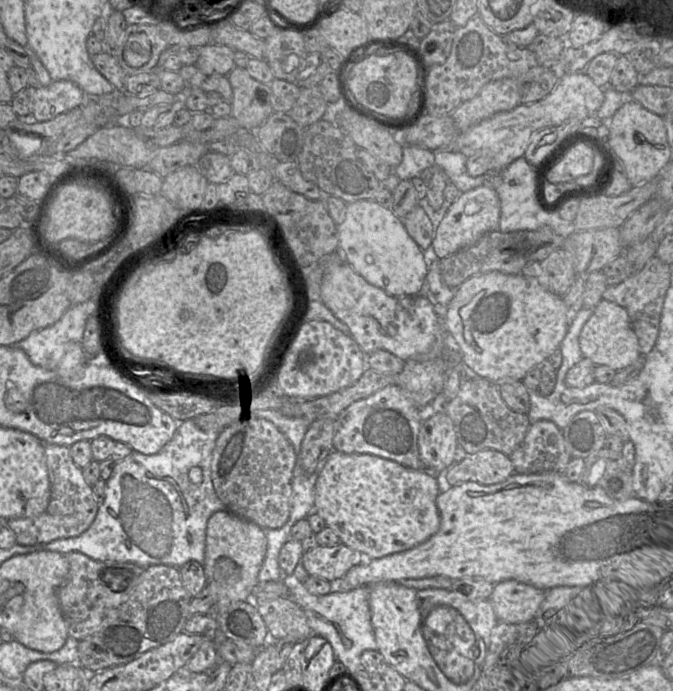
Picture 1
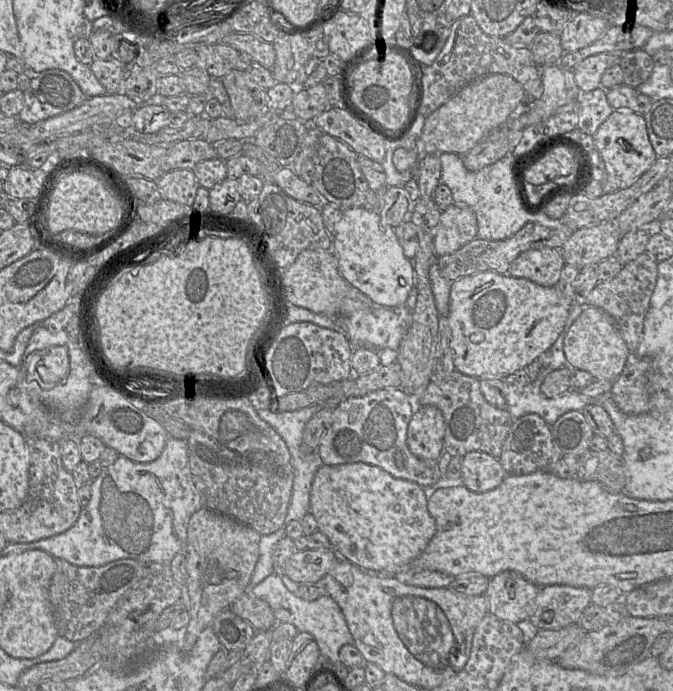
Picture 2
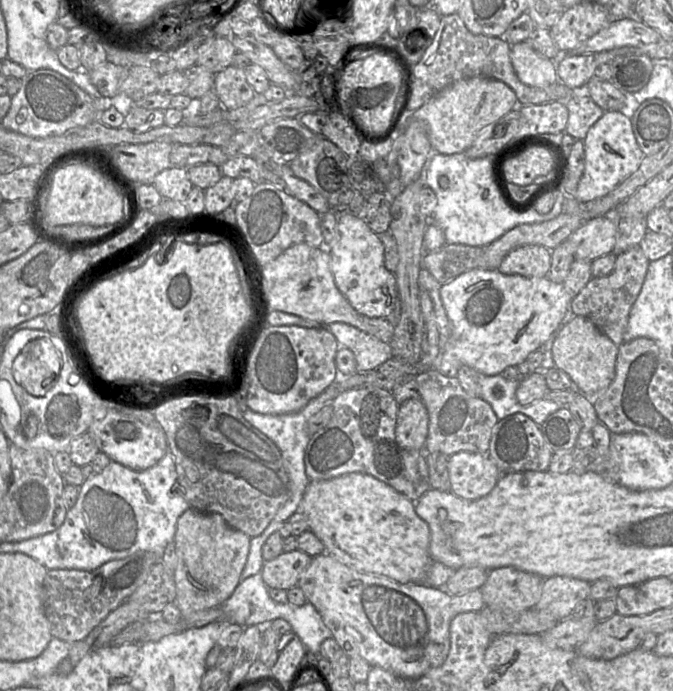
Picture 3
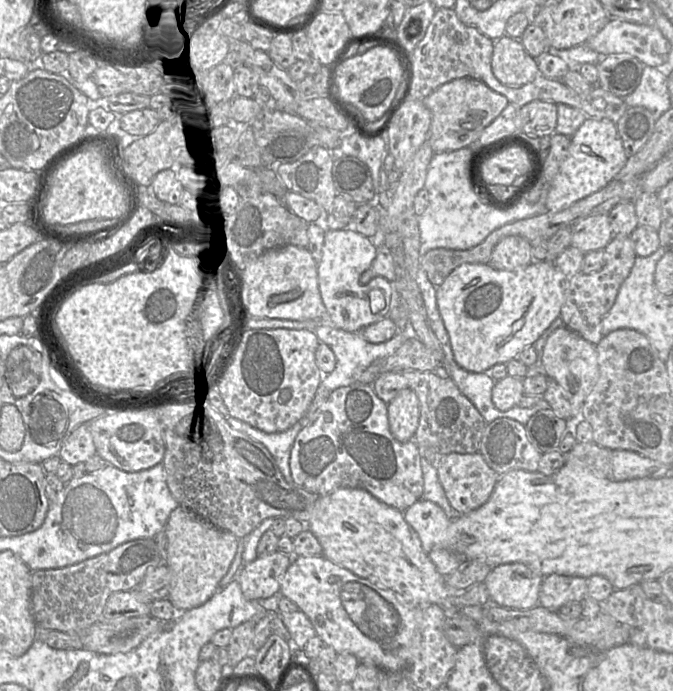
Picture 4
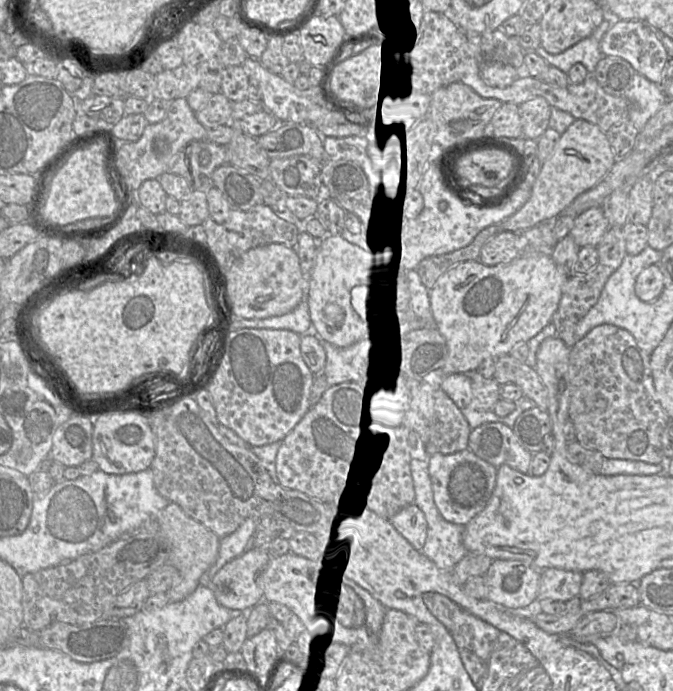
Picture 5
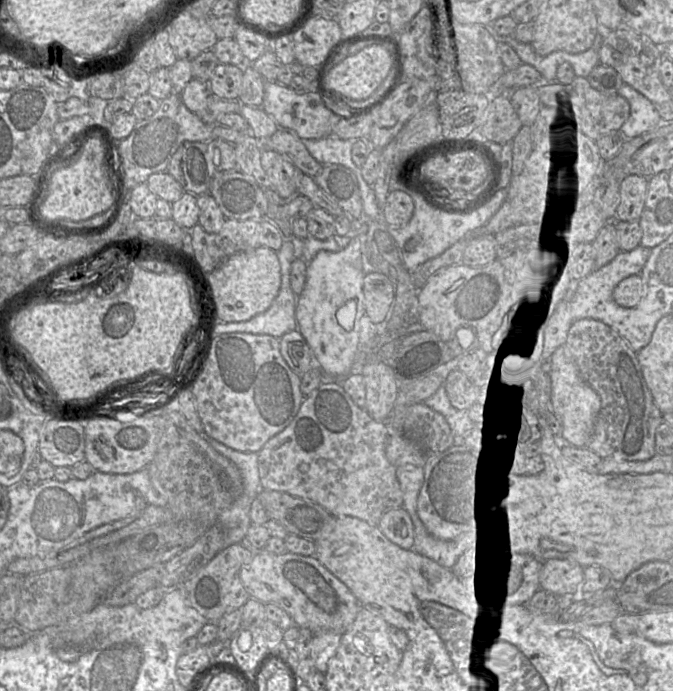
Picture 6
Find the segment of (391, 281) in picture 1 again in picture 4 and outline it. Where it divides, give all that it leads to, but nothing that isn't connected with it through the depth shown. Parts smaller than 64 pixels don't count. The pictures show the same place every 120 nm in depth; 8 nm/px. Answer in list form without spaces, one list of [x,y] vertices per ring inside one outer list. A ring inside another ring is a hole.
[[[354,229],[328,230],[322,249],[322,258],[318,264],[318,283],[323,303],[328,313],[328,319],[336,328],[347,332],[358,332],[389,316],[393,283],[376,276],[367,284],[361,284],[361,274],[371,267],[377,255],[377,248],[371,240]]]

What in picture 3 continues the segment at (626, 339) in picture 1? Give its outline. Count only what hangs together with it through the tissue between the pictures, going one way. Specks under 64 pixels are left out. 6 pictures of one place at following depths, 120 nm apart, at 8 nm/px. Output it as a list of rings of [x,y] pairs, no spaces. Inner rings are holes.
[[[575,316],[557,335],[552,346],[554,367],[565,372],[574,389],[586,397],[595,397],[603,392],[615,375],[618,345],[601,333],[588,319]]]

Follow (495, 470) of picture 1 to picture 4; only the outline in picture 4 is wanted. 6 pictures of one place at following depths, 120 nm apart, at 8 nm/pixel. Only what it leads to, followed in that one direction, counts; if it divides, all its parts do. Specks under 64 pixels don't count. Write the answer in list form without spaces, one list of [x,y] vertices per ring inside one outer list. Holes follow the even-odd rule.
[[[478,452],[444,455],[438,466],[438,477],[449,504],[460,515],[468,514],[484,505],[492,495],[499,479],[499,475]]]

